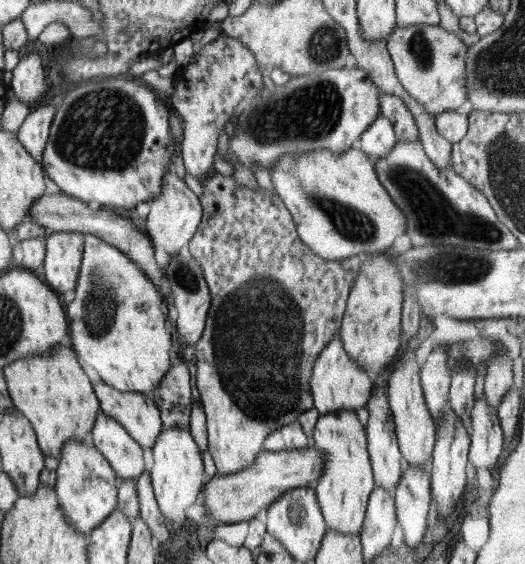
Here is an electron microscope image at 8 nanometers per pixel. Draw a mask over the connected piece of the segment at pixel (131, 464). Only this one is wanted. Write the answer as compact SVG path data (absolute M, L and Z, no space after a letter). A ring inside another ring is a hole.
M101 411L94 423L90 441L109 462L118 481L135 480L145 471L142 448L119 422Z

